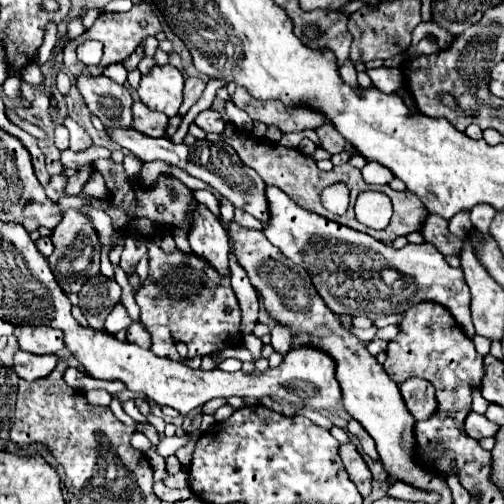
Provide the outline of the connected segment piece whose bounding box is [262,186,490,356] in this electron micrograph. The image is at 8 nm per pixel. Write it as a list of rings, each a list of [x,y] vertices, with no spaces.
[[[266,186],[270,218],[264,222],[264,236],[282,250],[286,258],[302,266],[316,286],[318,294],[336,314],[366,316],[376,320],[388,314],[404,314],[420,302],[438,302],[452,312],[464,334],[472,338],[478,354],[490,352],[490,340],[474,336],[470,320],[470,290],[464,282],[462,268],[452,268],[432,244],[408,244],[402,250],[386,246],[372,236],[330,222],[302,206],[296,206],[276,186]]]

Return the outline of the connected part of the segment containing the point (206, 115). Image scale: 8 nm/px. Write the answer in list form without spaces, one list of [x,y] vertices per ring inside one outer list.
[[[204,110],[204,112],[200,112],[198,116],[196,116],[196,120],[194,120],[204,132],[214,132],[214,134],[222,134],[222,130],[224,130],[224,120],[220,118],[220,114],[216,112],[216,110]]]

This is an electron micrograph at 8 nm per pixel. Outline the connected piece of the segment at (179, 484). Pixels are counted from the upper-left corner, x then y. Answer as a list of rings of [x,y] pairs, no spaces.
[[[179,472],[177,474],[168,474],[168,476],[166,476],[166,482],[170,484],[170,488],[172,489],[189,487],[188,473]]]

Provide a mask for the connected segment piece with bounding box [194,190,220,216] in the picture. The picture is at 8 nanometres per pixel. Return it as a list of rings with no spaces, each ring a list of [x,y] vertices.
[[[198,190],[198,192],[194,192],[194,198],[200,202],[200,204],[204,204],[204,206],[208,206],[208,208],[214,208],[212,212],[218,216],[220,214],[220,210],[218,210],[218,200],[208,192],[208,190]]]

